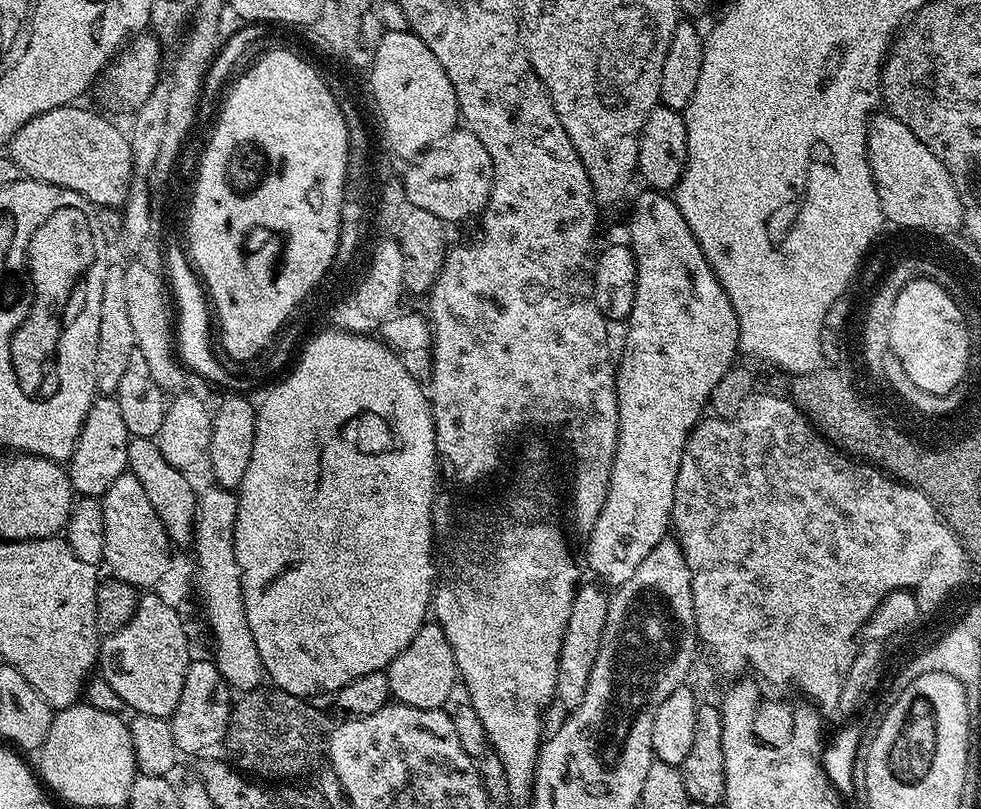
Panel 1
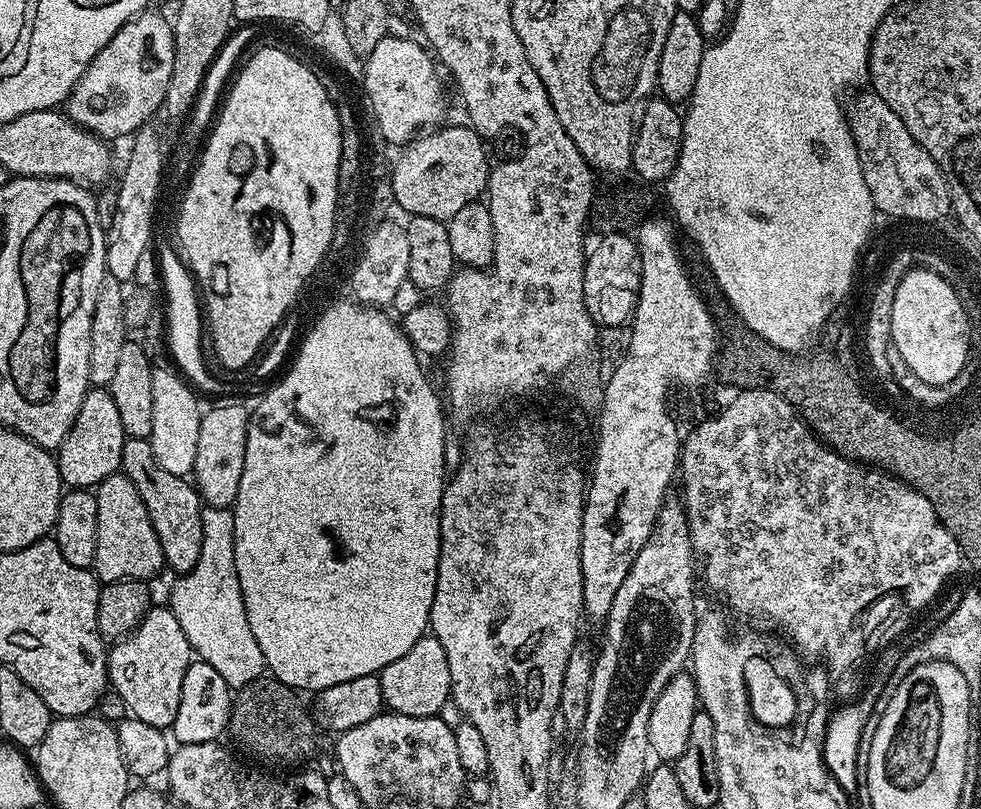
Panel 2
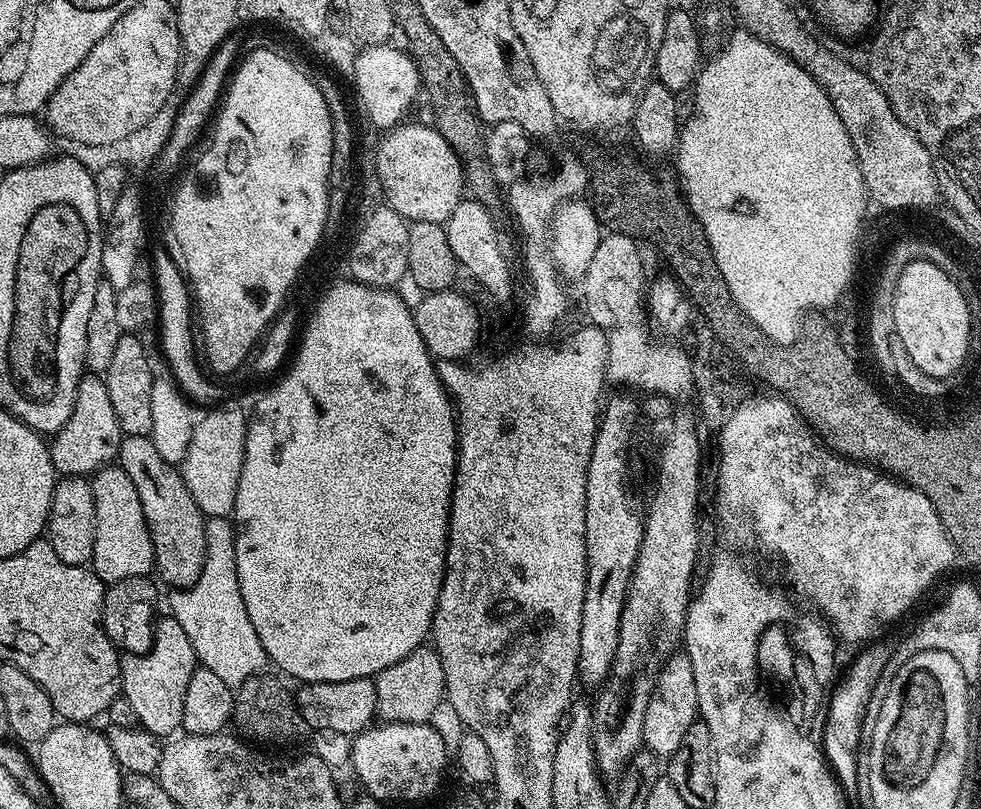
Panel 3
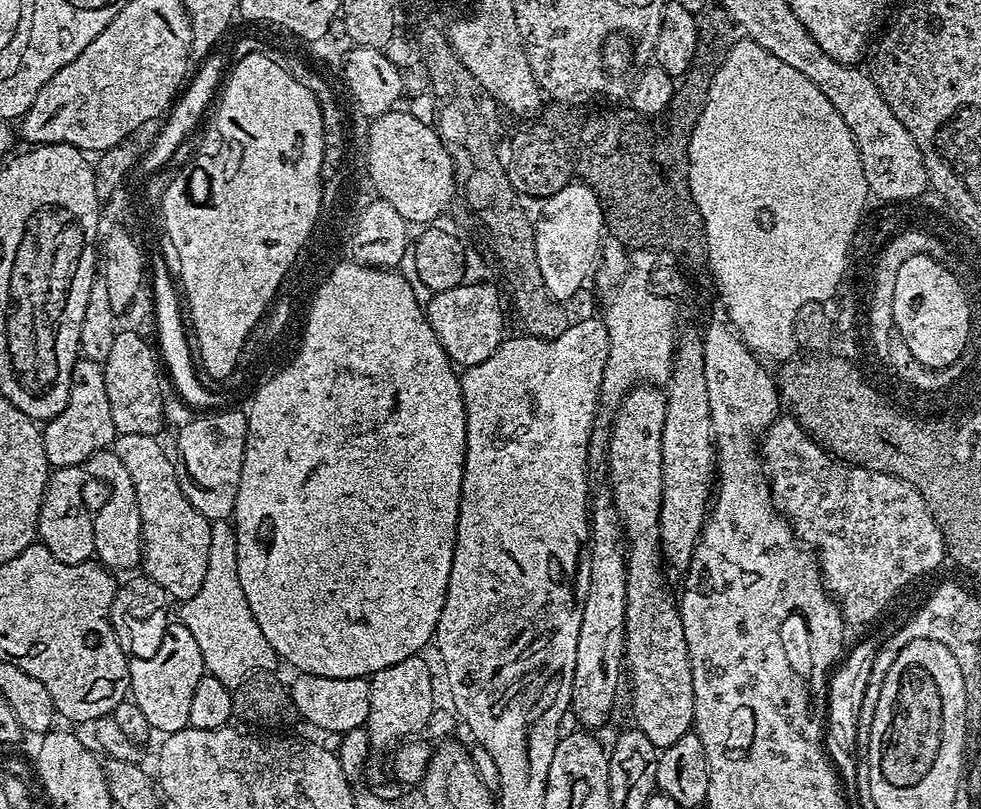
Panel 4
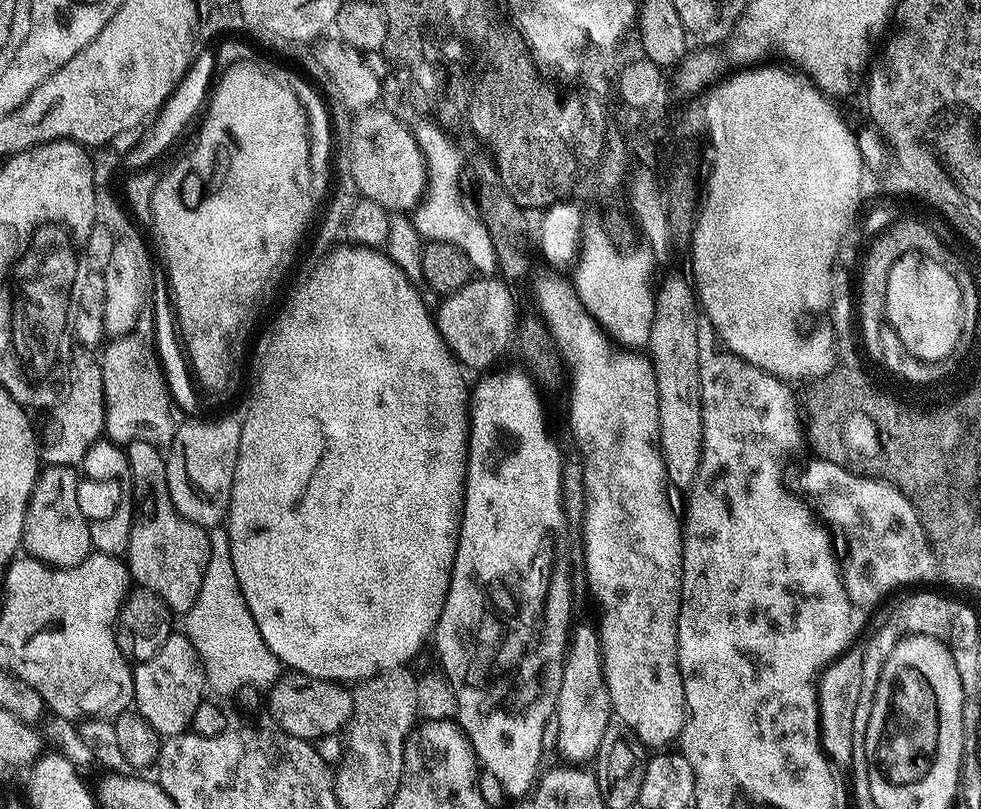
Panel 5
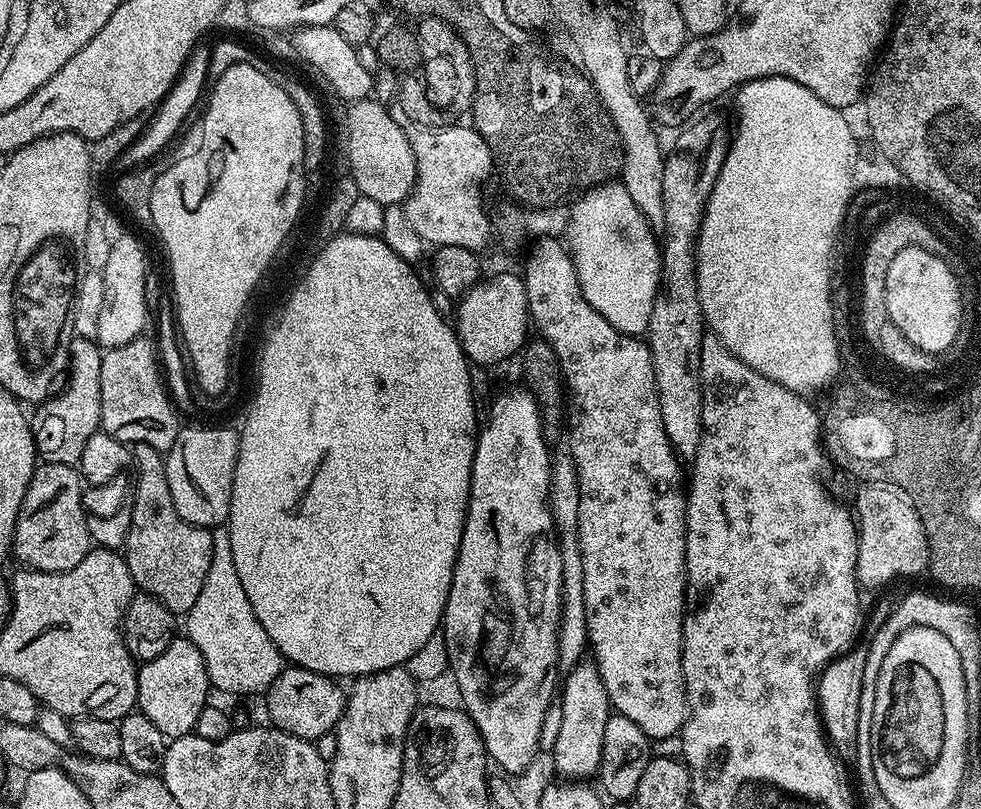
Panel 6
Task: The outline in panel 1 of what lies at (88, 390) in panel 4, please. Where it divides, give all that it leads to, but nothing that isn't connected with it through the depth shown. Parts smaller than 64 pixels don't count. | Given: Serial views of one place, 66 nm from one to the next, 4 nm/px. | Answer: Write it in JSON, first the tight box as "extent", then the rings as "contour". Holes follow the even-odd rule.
{"extent":[66,395,128,497],"contour":[[[97,395],[90,410],[82,422],[78,442],[72,451],[72,457],[66,461],[68,477],[73,493],[77,497],[103,497],[106,490],[128,467],[128,441],[126,422],[122,418],[122,409],[118,407],[115,396]]]}

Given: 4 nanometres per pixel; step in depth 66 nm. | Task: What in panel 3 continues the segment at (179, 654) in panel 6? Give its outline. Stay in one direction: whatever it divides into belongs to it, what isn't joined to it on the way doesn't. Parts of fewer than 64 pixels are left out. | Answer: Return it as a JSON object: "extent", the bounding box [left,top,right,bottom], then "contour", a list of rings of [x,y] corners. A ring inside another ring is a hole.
{"extent":[120,614,197,738],"contour":[[[171,614],[165,615],[165,620],[164,617],[157,619],[152,649],[137,656],[125,655],[120,661],[122,695],[130,702],[130,706],[134,706],[139,727],[157,738],[171,737],[181,727],[186,689],[197,667],[196,651],[194,646],[190,646],[190,638],[186,638],[186,630],[178,626]]]}

